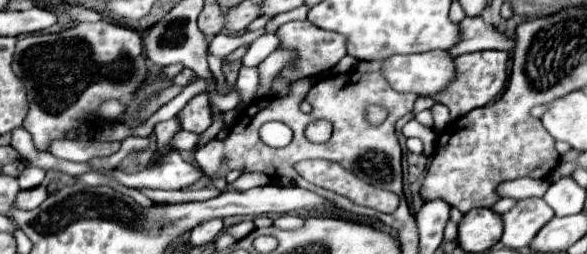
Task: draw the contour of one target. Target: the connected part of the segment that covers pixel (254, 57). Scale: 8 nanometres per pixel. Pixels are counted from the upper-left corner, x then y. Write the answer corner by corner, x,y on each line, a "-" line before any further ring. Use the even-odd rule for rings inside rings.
263,34
263,36
259,36
259,38
249,46
249,50
247,50
247,54
245,54
245,58
243,58
241,64
245,64
245,66
257,66
257,64
261,64
277,46
279,46
279,38
277,38
275,34

